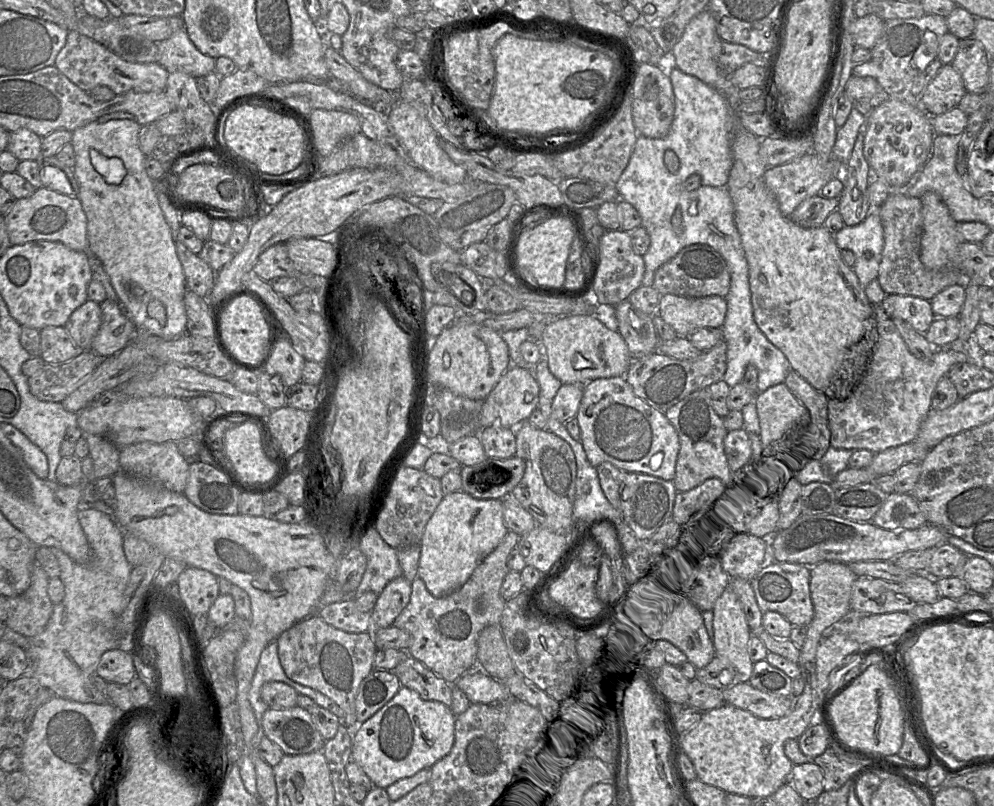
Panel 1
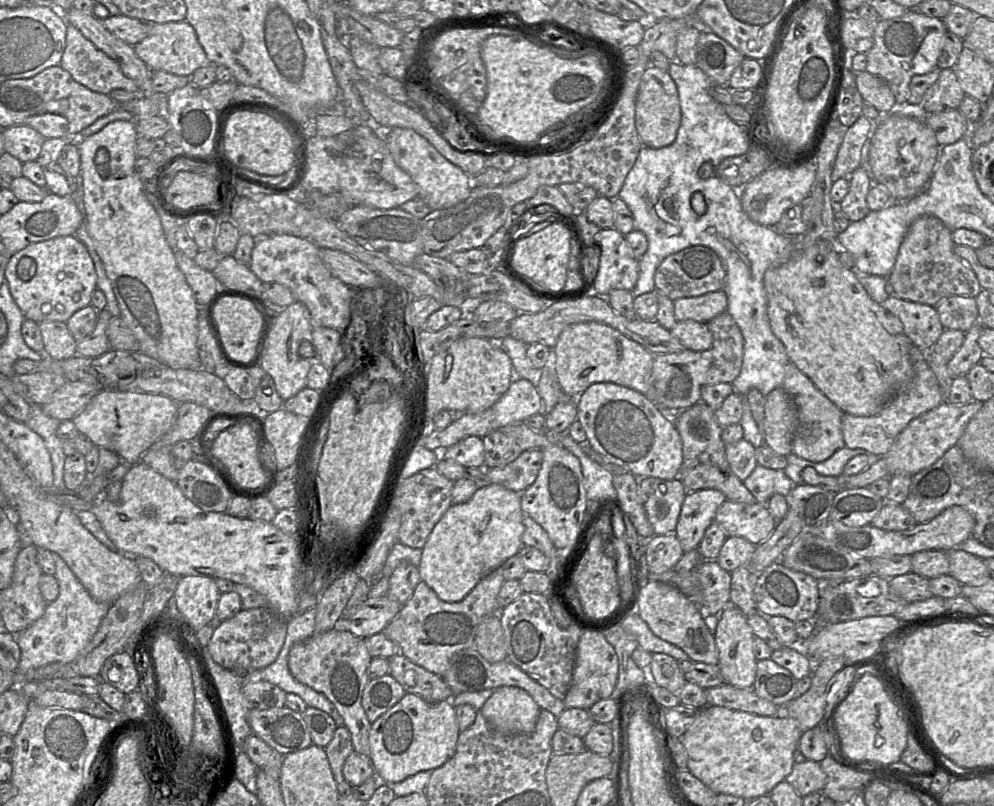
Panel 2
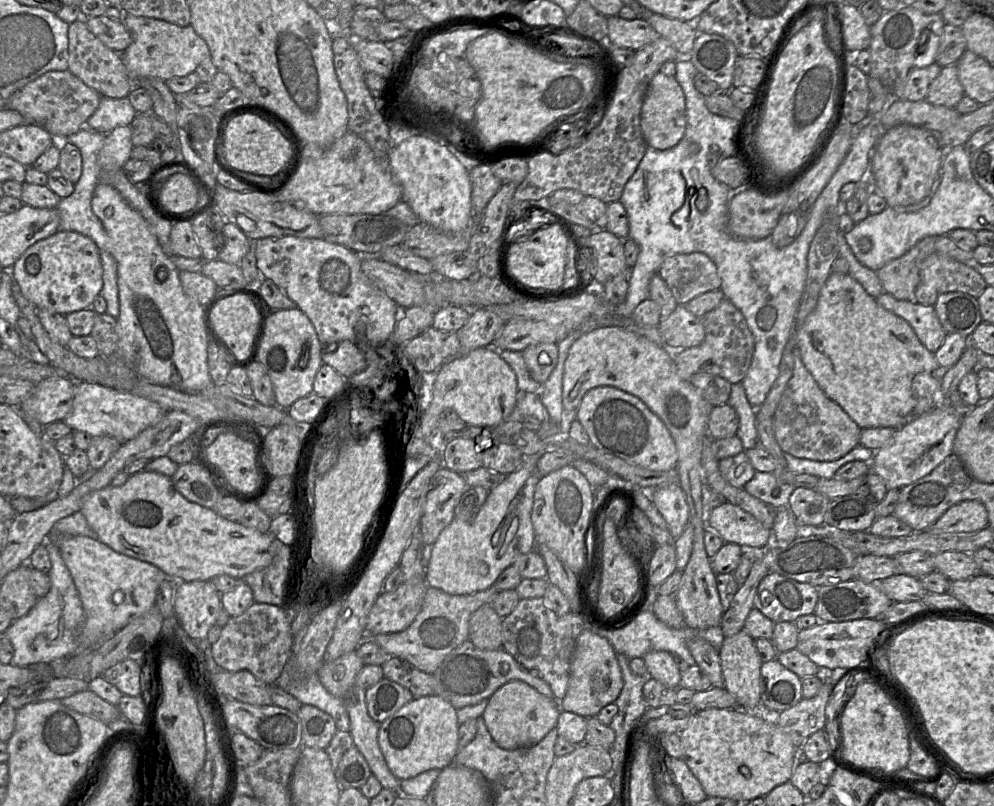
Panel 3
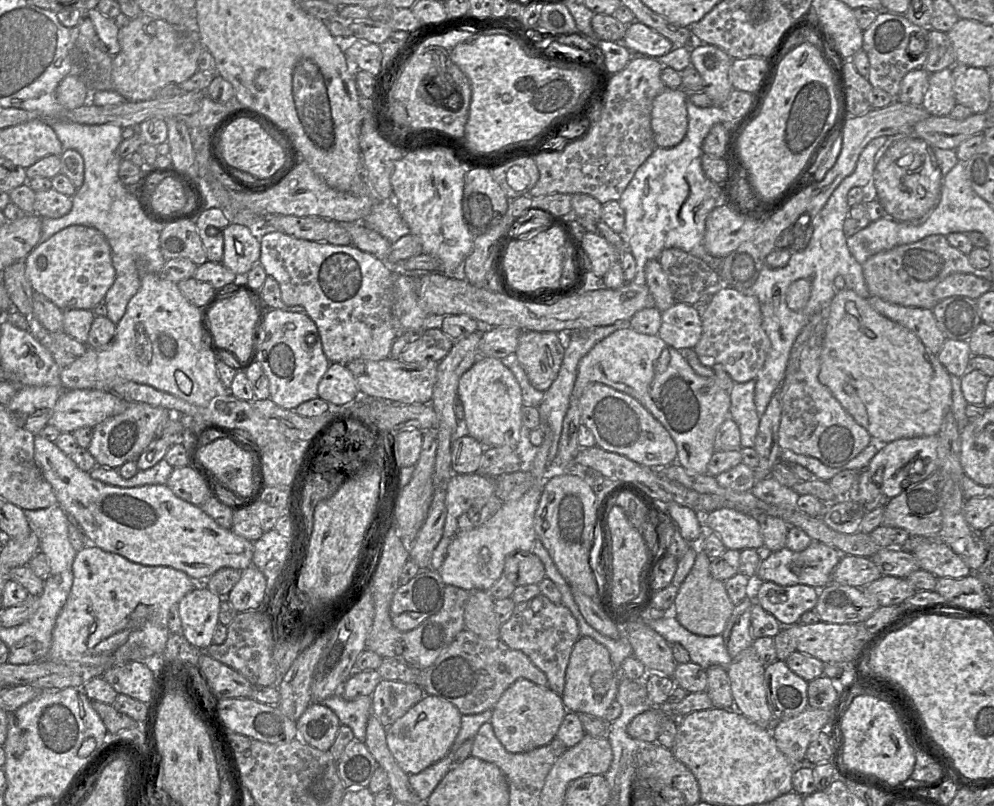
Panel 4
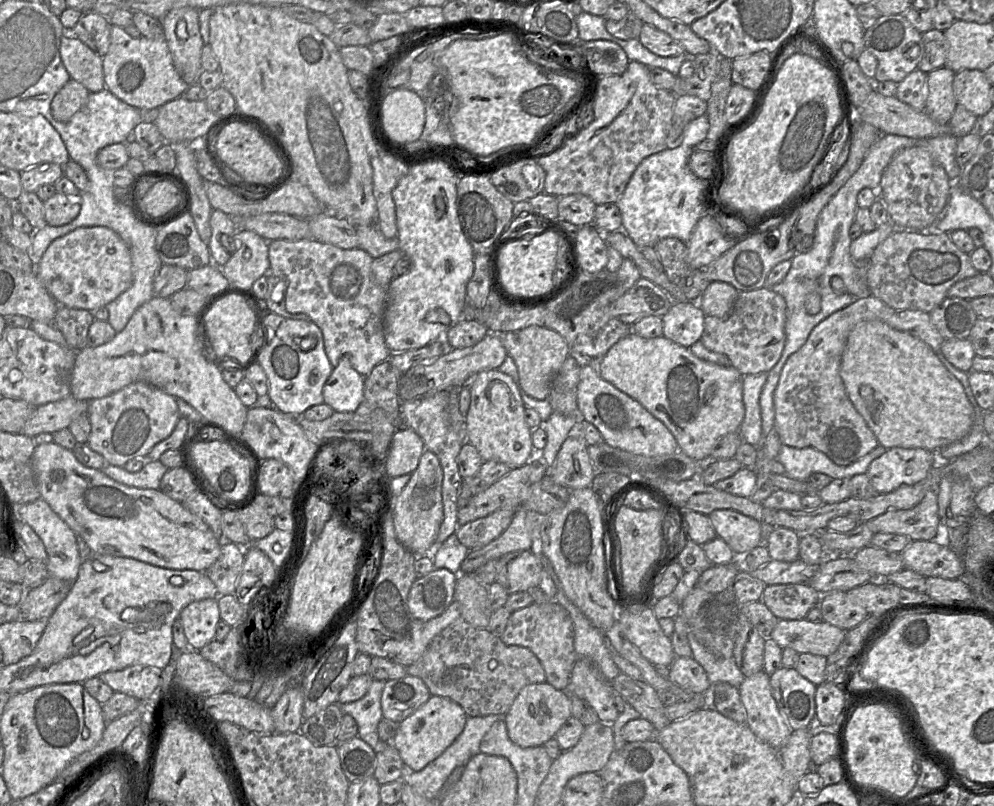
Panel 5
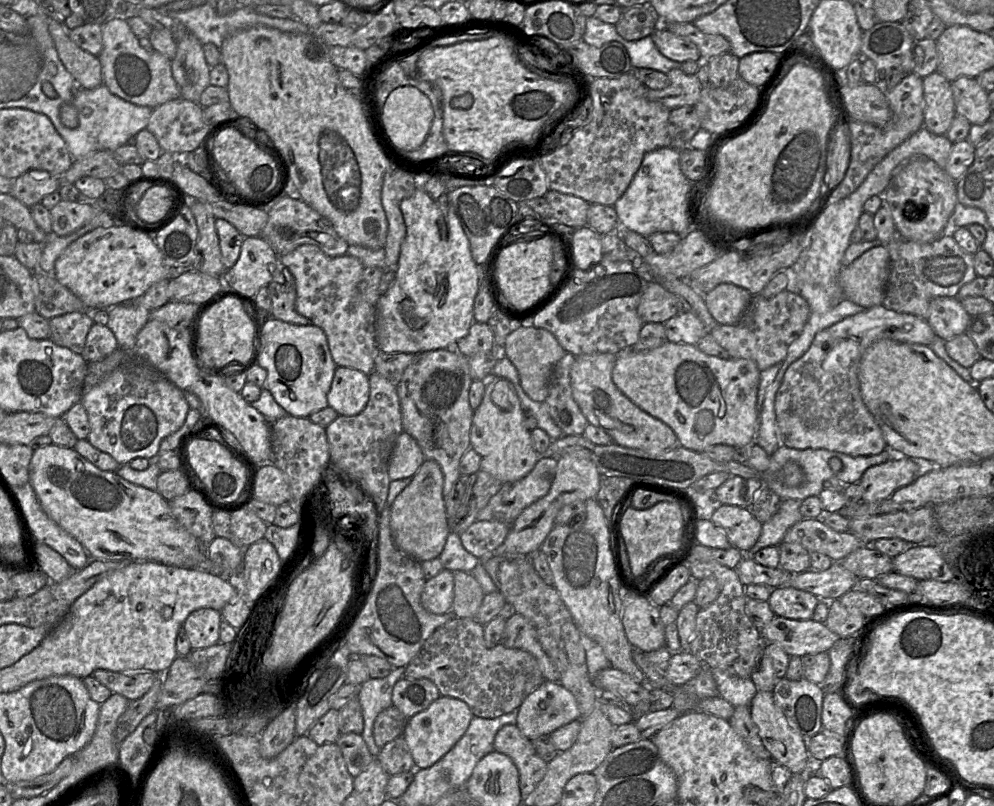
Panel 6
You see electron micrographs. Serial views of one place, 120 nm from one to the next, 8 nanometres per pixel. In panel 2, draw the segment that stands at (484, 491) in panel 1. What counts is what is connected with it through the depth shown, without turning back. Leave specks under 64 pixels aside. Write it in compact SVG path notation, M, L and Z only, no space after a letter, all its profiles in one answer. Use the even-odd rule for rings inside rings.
M526 450L502 468L484 468L483 481L474 482L479 488L489 484L499 484L509 490L522 493L536 480L542 461L542 450Z

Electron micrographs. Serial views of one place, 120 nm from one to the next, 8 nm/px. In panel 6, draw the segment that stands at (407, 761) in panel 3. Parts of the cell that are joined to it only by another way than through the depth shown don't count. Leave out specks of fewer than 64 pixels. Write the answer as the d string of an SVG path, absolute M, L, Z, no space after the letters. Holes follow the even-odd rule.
M440 696L426 710L409 718L402 736L409 747L415 767L429 768L440 760L465 734L473 717L473 713L464 701Z

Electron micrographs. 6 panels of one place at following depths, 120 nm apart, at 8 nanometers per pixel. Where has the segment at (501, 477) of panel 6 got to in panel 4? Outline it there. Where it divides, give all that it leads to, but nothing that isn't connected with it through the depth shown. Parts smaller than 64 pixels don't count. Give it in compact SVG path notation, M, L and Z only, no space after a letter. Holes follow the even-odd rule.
M483 357L466 371L460 378L457 397L464 408L464 432L486 447L507 446L516 448L524 429L521 417L523 398L521 388L514 374L500 359Z

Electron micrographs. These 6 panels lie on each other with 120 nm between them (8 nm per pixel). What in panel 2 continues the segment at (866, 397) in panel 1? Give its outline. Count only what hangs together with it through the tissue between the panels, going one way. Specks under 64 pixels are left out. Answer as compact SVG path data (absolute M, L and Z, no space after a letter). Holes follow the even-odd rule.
M913 344L911 357L915 371L913 379L905 389L893 395L877 414L872 416L843 414L841 429L845 447L864 449L874 456L882 457L913 419L936 408L944 401L938 381L925 360L924 351Z

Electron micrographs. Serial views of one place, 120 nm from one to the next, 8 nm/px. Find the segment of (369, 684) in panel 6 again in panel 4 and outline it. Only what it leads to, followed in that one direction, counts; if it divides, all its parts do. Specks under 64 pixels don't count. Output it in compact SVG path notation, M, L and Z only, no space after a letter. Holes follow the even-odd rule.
M341 694L334 695L321 702L330 708L342 725L349 726L356 740L365 741L367 722L372 713L372 697L362 696L348 700Z

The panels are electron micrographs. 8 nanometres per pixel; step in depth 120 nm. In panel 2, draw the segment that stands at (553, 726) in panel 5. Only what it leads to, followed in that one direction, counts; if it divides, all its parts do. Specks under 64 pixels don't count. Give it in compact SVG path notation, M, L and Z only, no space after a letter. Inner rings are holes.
M515 686L496 688L480 710L488 724L501 734L531 733L540 711L533 698Z

